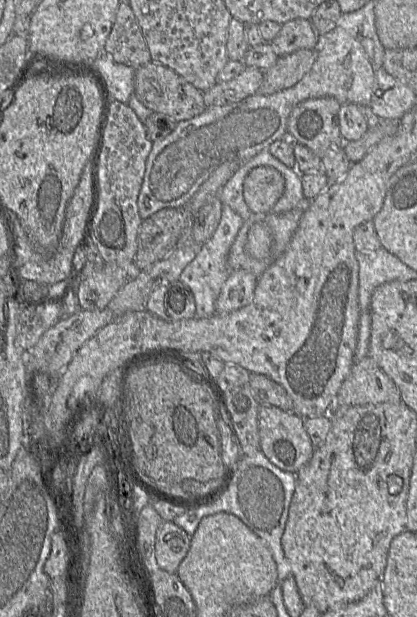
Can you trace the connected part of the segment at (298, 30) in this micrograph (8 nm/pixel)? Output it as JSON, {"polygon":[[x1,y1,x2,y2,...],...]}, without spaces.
{"polygon":[[297,18,282,24,271,44,275,52,283,56,299,49,315,49,318,41,319,35,310,19]]}

